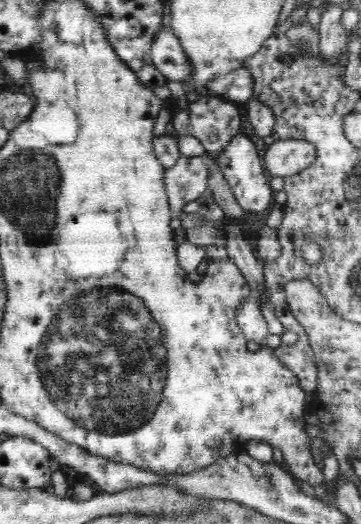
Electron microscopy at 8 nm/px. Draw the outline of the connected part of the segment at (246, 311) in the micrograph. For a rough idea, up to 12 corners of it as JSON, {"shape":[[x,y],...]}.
{"shape":[[254,297],[235,313],[246,341],[262,343],[270,335]]}

